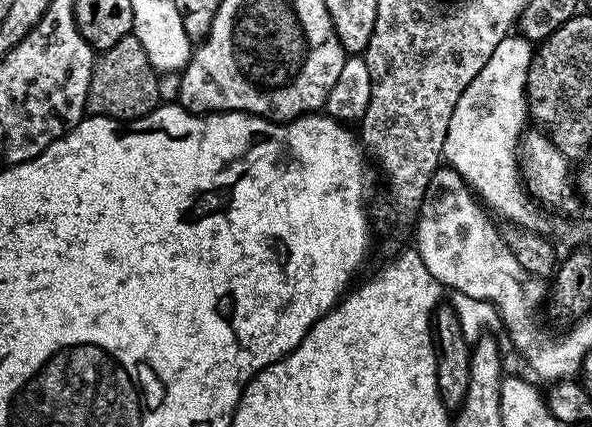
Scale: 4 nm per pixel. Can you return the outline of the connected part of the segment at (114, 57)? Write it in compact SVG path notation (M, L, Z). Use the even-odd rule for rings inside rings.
M133 34L120 38L116 46L97 53L92 66L92 78L88 82L86 111L92 116L103 116L113 120L139 120L160 103L158 97L160 73L148 62L140 38Z

